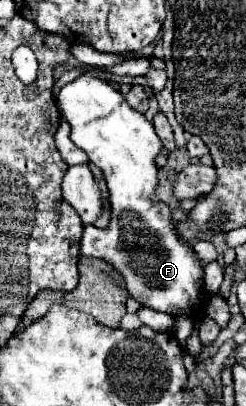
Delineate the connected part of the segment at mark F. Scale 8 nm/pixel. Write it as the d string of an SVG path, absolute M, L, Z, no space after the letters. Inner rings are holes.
M80 75L78 79L66 83L58 93L58 107L64 119L72 127L70 139L74 141L76 147L86 151L88 159L96 167L102 169L110 193L110 211L112 211L110 223L106 229L84 225L84 233L80 239L80 253L108 261L124 277L128 295L132 299L138 299L144 307L162 311L174 319L186 315L188 319L198 321L204 315L202 261L196 255L196 251L190 247L190 243L180 241L180 237L176 237L176 221L172 219L172 209L156 197L156 189L158 189L156 157L162 153L162 143L154 131L152 121L148 121L142 113L134 111L126 103L124 95L116 91L110 83L90 75Z

